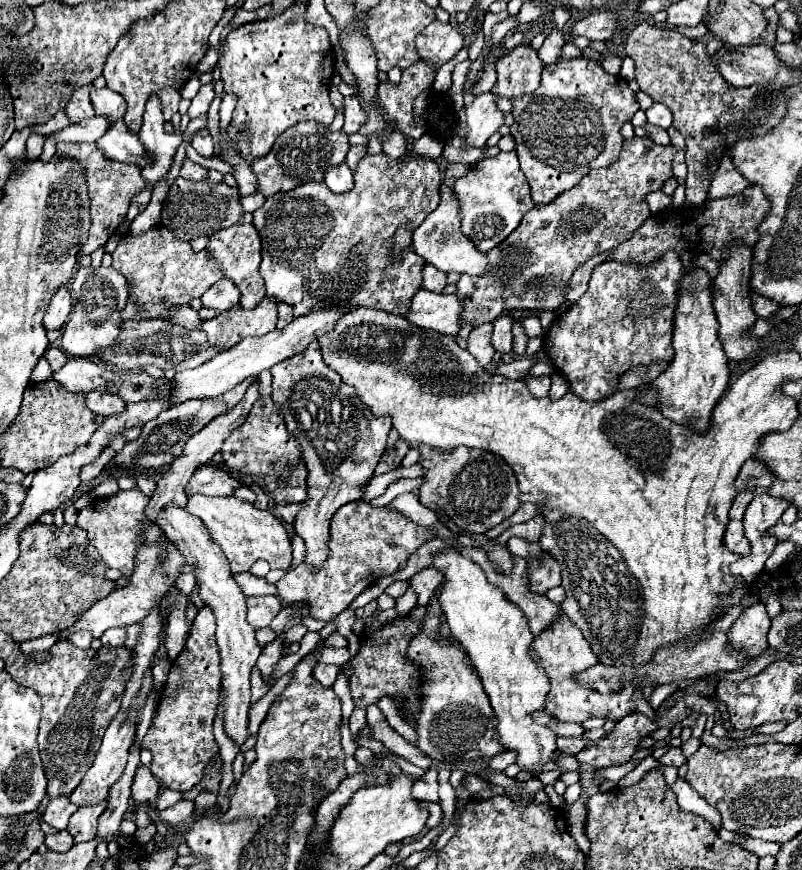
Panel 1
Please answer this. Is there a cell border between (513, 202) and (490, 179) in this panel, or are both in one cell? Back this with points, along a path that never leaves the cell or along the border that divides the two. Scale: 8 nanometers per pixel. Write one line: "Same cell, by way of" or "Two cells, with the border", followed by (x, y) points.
Same cell, by way of (498, 194)

